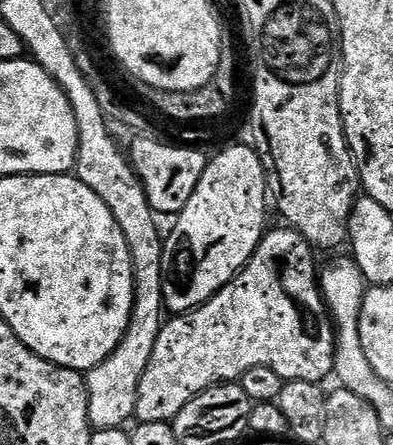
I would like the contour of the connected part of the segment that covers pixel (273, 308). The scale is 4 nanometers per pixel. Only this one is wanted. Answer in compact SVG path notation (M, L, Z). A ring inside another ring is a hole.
M293 229L268 230L246 267L216 295L192 311L169 318L159 328L151 356L140 375L135 395L134 418L139 423L167 423L194 395L221 383L238 380L253 366L273 369L283 381L318 384L332 374L335 342L330 322L323 323L315 311L324 310L317 286L317 268L311 260L313 248Z

